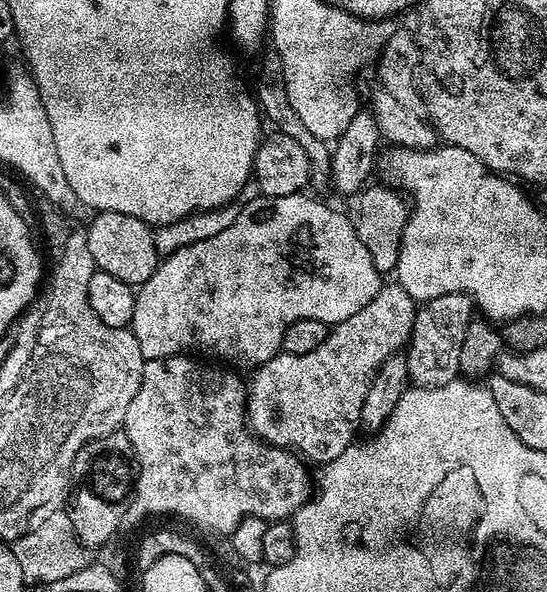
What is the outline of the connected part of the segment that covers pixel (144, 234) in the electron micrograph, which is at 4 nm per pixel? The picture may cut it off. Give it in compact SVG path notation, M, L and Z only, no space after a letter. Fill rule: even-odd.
M104 210L95 213L93 217L88 237L95 267L108 272L108 276L116 276L116 280L124 280L124 284L129 286L143 286L158 271L160 261L152 227L144 220L128 216L124 212Z

